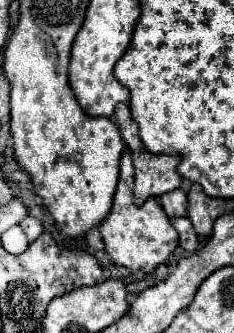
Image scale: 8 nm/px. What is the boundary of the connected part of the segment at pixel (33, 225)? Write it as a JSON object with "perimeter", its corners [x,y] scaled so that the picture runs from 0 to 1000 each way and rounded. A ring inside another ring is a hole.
{"perimeter":[[[120,649],[120,655],[103,655],[94,667],[85,667],[85,679],[94,679],[94,691],[111,697],[111,709],[128,715],[128,721],[154,721],[188,691],[179,691],[179,673],[171,673],[171,661],[162,655],[137,655],[137,649]]]}

